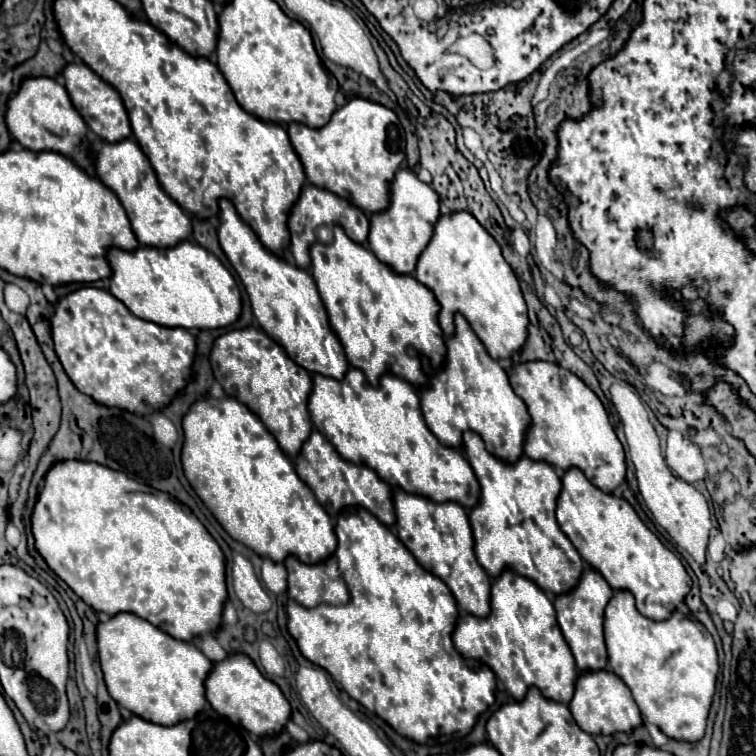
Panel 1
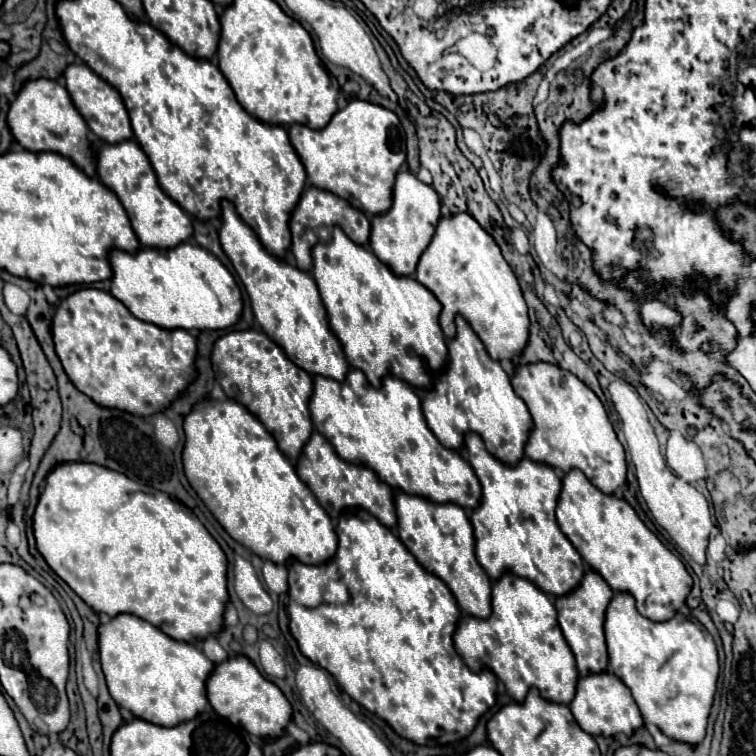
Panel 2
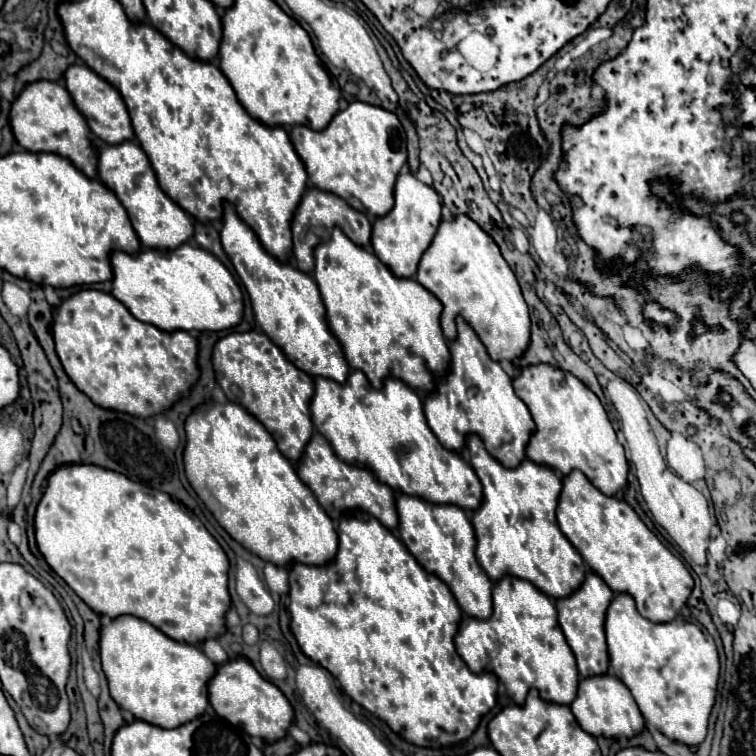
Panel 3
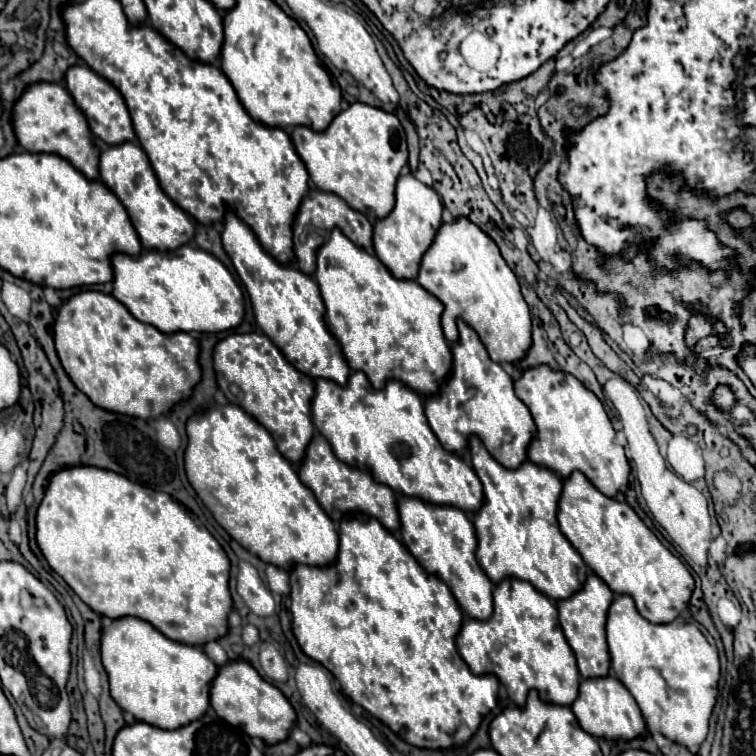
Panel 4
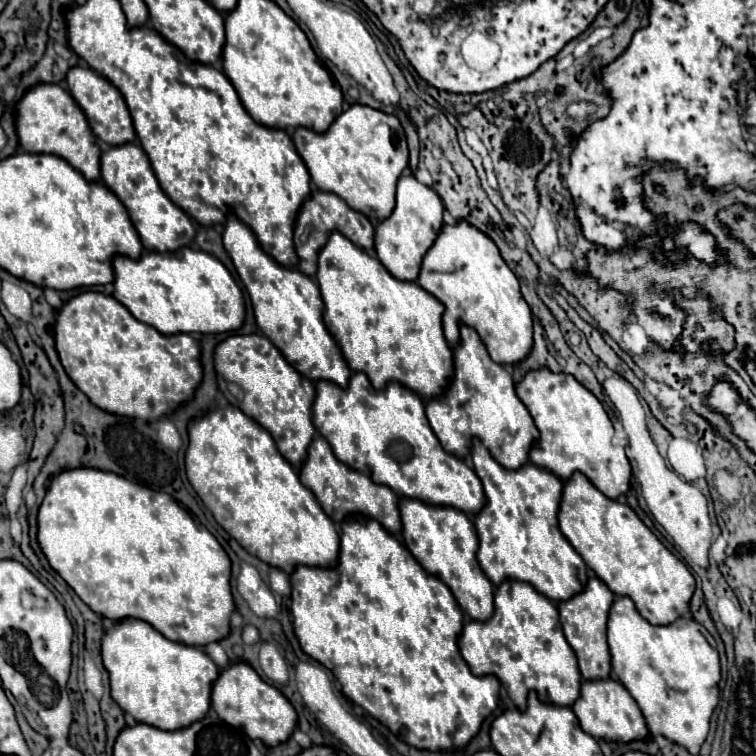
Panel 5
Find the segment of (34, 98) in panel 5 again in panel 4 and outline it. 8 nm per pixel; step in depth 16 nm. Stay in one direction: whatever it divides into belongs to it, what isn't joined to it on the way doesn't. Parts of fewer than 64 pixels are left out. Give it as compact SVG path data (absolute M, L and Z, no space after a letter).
M36 84L36 88L28 88L28 92L24 92L16 102L12 114L18 144L26 152L58 154L68 160L78 172L84 172L88 180L98 178L100 148L94 144L94 136L82 110L76 106L74 98L62 84Z

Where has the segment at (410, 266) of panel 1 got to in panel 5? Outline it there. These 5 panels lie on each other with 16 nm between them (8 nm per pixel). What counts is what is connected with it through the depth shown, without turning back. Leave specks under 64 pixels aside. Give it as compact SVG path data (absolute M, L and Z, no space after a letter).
M402 176L398 180L396 208L390 218L376 224L376 238L374 238L376 240L376 256L384 264L384 268L388 268L388 272L392 272L392 276L396 276L398 280L416 280L416 272L420 272L420 260L424 258L424 252L428 252L428 248L436 240L436 232L440 232L440 228L444 226L442 214L444 214L444 204L433 188L420 184L414 176Z

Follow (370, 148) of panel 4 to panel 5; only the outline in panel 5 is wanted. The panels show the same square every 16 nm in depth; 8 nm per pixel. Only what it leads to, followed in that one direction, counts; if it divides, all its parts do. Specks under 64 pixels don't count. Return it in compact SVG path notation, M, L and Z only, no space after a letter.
M354 104L334 120L328 132L318 134L308 128L296 128L292 140L318 190L336 192L336 196L348 200L356 212L364 212L372 222L386 220L392 214L396 182L408 166L406 136L396 116Z

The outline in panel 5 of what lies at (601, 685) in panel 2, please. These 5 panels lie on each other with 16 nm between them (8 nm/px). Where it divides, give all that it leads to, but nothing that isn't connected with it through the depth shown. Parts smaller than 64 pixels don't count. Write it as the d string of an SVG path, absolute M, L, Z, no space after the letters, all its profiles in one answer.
M590 680L582 684L580 698L572 706L574 714L580 720L580 726L584 732L594 736L596 740L608 740L608 742L632 742L632 740L646 740L650 736L646 728L646 720L630 696L630 692L616 680Z

